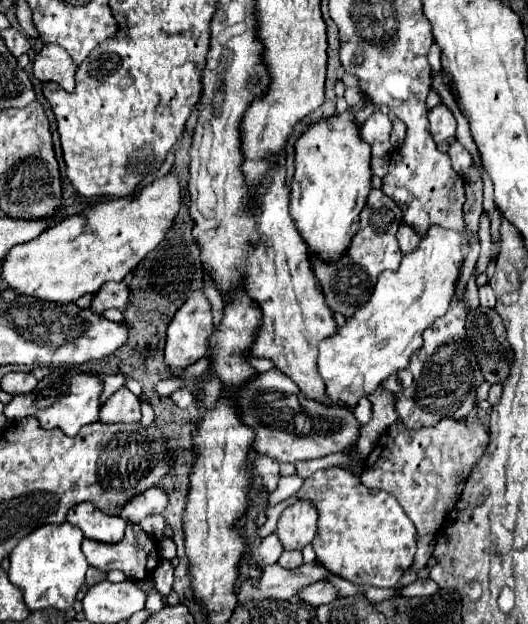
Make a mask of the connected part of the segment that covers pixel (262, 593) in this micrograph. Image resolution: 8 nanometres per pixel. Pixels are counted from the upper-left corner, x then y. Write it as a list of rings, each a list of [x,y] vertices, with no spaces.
[[[318,562],[304,564],[296,570],[286,570],[272,564],[264,566],[256,580],[246,578],[236,592],[236,598],[240,604],[248,600],[290,600],[294,594],[306,588],[306,584],[314,584],[324,576],[326,568],[322,568]]]

